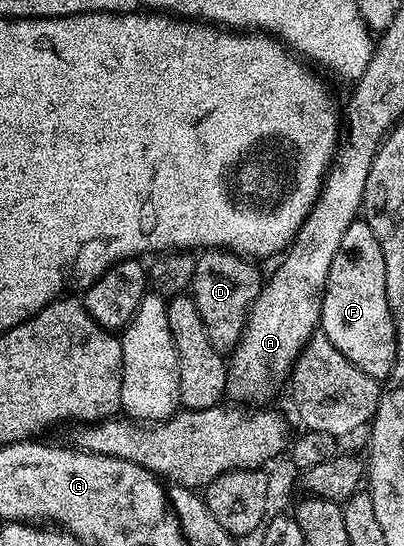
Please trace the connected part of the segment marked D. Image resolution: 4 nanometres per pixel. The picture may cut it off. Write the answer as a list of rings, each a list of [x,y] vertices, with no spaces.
[[[205,249],[196,259],[189,293],[196,304],[196,312],[200,312],[200,320],[204,320],[204,328],[208,328],[208,340],[212,340],[212,348],[229,356],[234,353],[238,341],[242,339],[250,305],[258,299],[258,294],[262,291],[264,274],[254,267],[257,265],[251,259],[234,254],[231,250]]]

